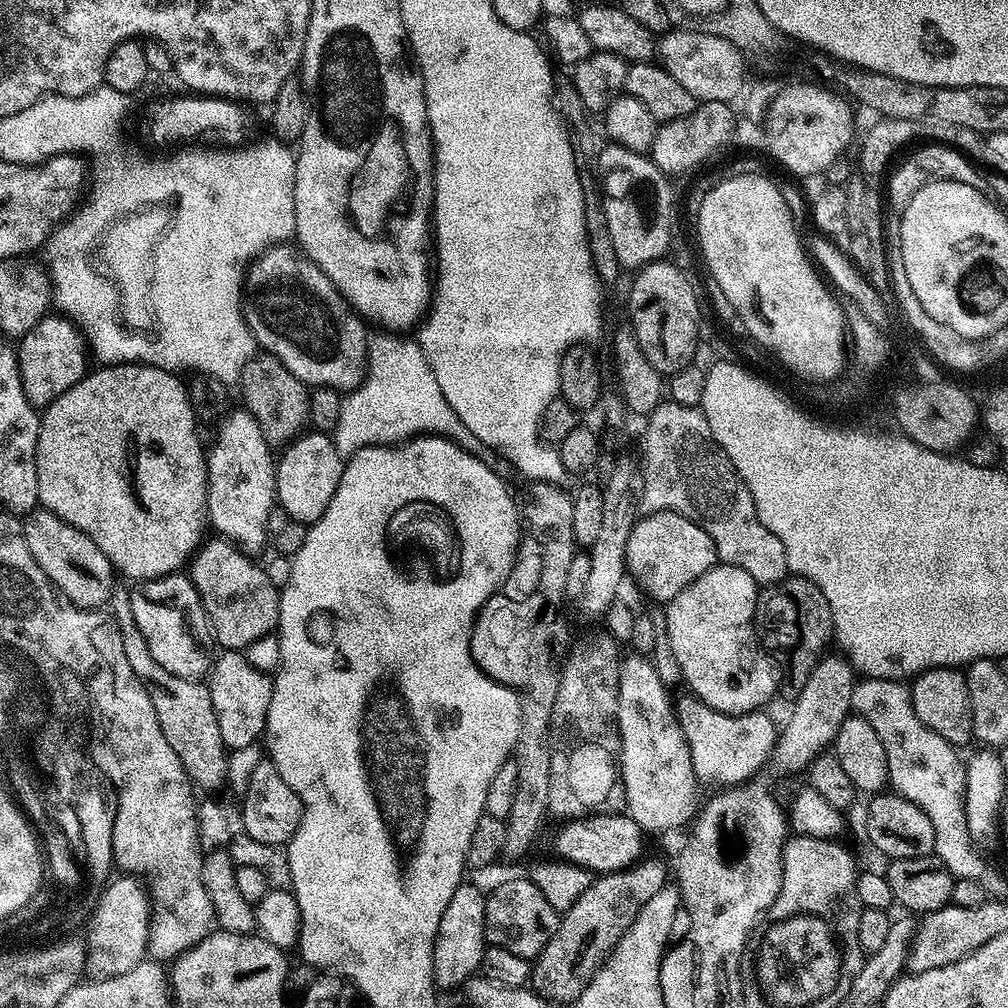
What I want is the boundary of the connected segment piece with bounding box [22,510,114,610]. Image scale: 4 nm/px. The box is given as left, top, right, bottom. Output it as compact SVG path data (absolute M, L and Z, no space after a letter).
M33 510L23 517L22 527L24 541L30 546L30 554L34 554L34 562L42 566L42 574L50 578L50 582L70 602L74 602L80 608L100 610L107 605L112 593L114 581L114 569L111 562L74 526L62 522L52 512Z

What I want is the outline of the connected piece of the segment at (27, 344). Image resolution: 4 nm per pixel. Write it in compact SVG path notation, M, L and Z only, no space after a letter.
M67 315L44 316L26 335L19 337L16 361L20 367L20 381L26 398L33 408L43 410L54 398L66 394L89 371L90 348L86 337Z

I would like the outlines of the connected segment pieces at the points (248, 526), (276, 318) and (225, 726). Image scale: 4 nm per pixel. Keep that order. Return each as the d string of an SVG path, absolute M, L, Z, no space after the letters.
M246 410L229 411L215 425L216 441L207 449L208 511L207 519L223 539L232 541L243 551L256 554L269 539L270 510L277 503L276 464L258 422Z
M288 246L273 247L247 269L242 280L244 322L251 327L259 347L267 355L281 360L286 370L303 384L337 390L354 389L364 381L370 332L364 329L366 324L360 313L332 285L331 278L313 260L296 252L291 252Z
M224 650L219 653L221 656L215 657L210 668L210 675L206 683L210 690L210 698L214 702L214 714L218 718L218 730L222 734L222 742L225 749L242 748L257 743L265 735L268 727L268 711L272 701L272 686L274 683L271 675L259 672L250 661L244 657L245 653L240 650Z

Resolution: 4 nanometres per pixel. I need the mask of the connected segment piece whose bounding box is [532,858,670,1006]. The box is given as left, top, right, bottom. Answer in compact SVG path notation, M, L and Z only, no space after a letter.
M641 858L621 872L600 874L580 901L560 917L560 930L551 944L535 957L532 984L535 991L557 1005L571 1005L586 990L604 961L630 930L642 909L670 880L670 864Z

